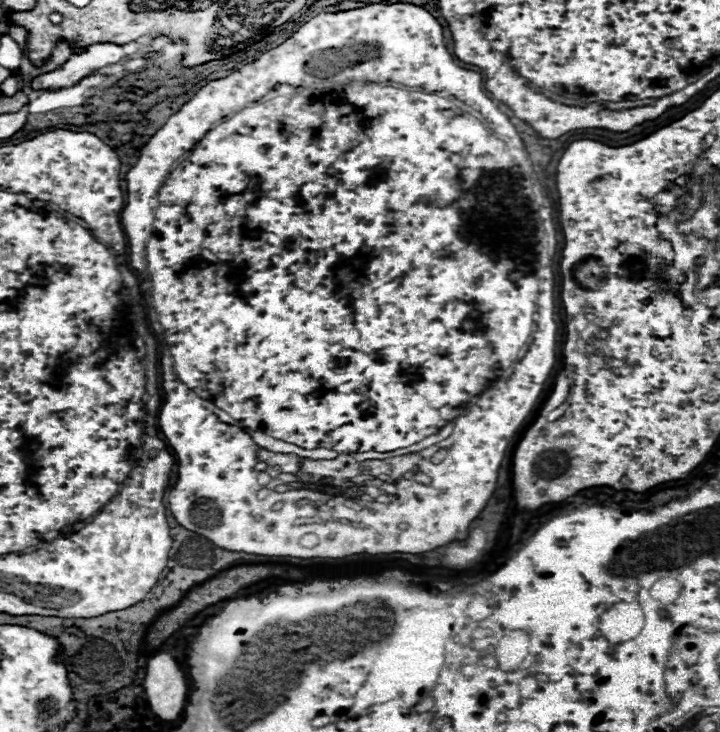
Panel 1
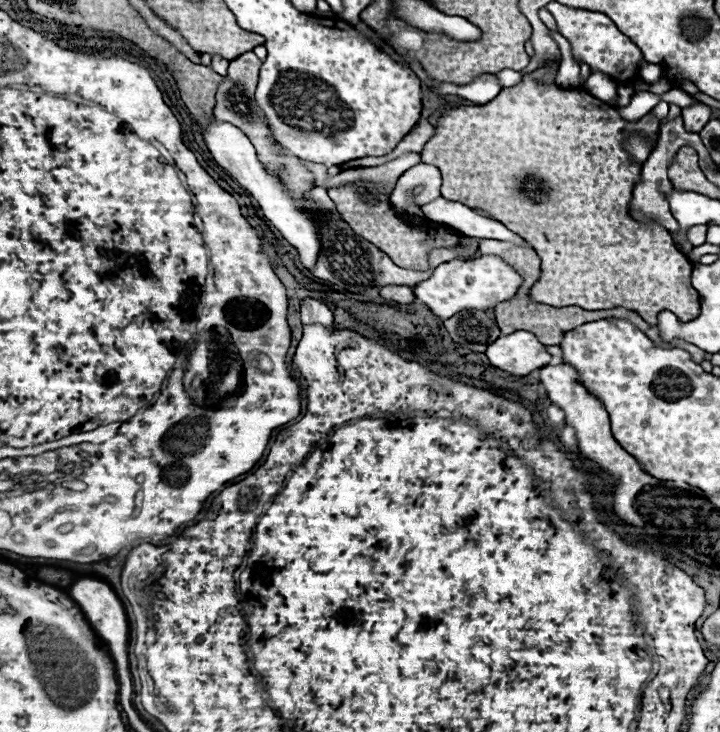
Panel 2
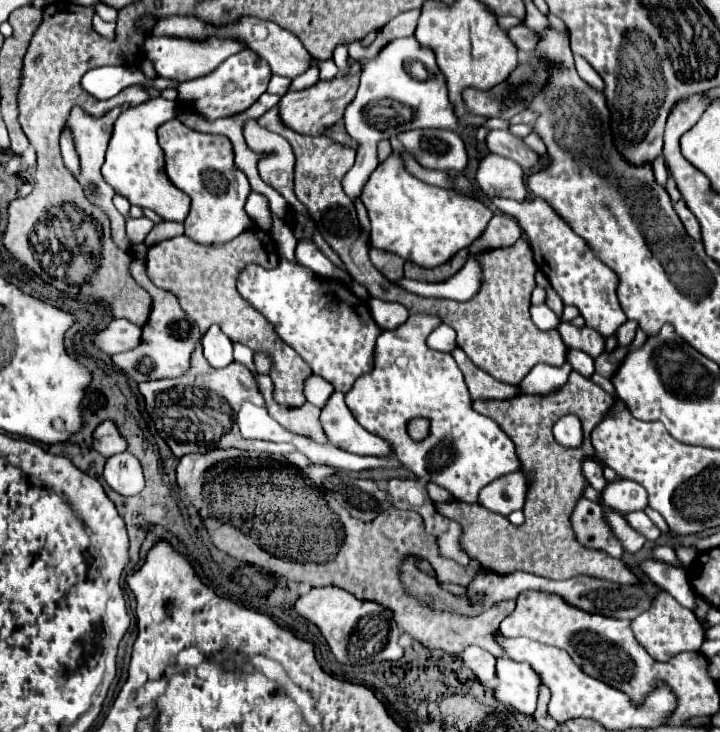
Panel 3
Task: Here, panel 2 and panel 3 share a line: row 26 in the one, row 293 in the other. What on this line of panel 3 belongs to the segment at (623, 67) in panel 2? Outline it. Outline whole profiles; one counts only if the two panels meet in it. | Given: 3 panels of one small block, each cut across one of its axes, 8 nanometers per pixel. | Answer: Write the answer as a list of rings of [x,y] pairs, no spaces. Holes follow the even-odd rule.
[[[494,198],[492,204],[504,214],[518,220],[532,248],[538,268],[552,282],[552,288],[560,294],[564,304],[572,304],[580,310],[586,320],[586,326],[598,330],[602,336],[612,336],[618,326],[628,320],[618,302],[616,272],[612,272],[604,262],[598,260],[598,256],[594,254],[594,250],[590,250],[584,238],[580,238],[572,228],[568,228],[568,222],[564,222],[564,218],[560,218],[560,214],[556,214],[556,210],[548,206],[548,202],[544,202],[542,198],[524,202]]]

